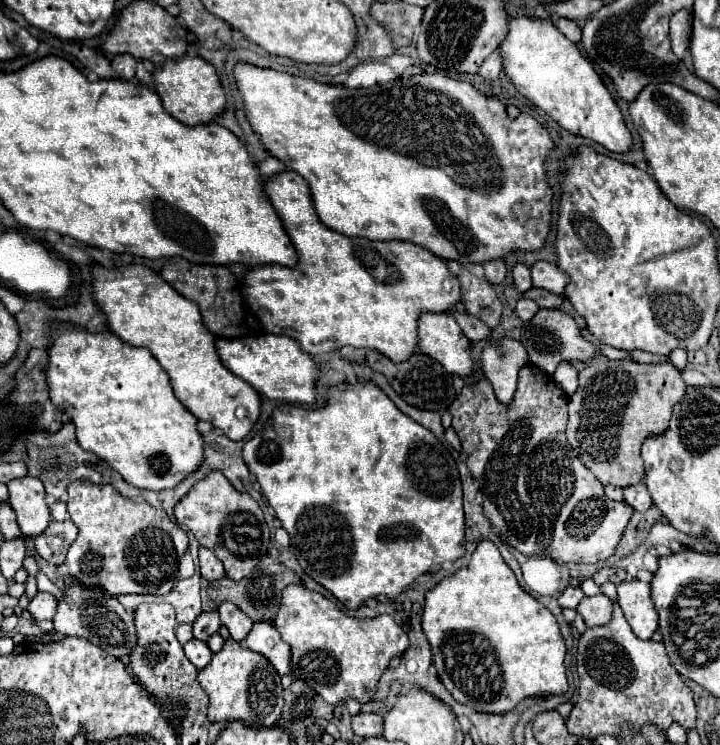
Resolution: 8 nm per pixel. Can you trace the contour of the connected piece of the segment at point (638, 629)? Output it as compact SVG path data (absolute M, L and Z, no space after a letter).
M631 580L621 582L617 586L617 592L619 606L633 632L643 640L651 640L653 632L657 630L657 612L651 600L651 586L639 580Z

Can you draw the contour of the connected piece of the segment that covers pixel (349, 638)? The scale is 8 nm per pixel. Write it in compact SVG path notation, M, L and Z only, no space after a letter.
M293 584L283 590L281 608L273 626L291 646L293 676L321 694L327 704L347 698L361 704L371 702L391 658L403 656L403 652L409 648L407 632L389 614L375 620L351 618L343 614L335 602L319 592L307 590L303 584Z

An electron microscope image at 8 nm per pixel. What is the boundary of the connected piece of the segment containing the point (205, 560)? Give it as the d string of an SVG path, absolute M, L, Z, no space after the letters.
M199 548L199 566L201 566L201 576L207 580L219 580L225 576L221 560L207 548Z

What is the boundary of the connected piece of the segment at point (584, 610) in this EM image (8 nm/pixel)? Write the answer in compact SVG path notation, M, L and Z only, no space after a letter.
M607 596L583 598L581 604L577 606L577 612L585 620L587 628L609 624L611 622L611 610L613 610L613 602Z

